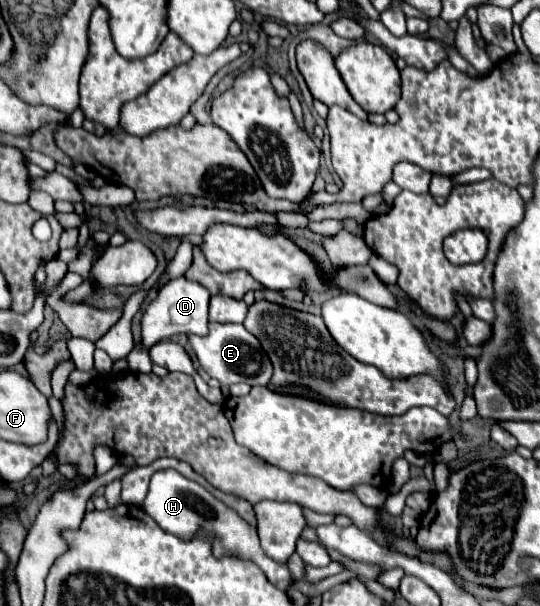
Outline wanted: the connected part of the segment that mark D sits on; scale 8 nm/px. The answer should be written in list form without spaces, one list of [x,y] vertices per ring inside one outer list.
[[[182,276],[166,284],[158,296],[148,304],[144,316],[142,316],[142,346],[150,349],[150,346],[158,344],[160,340],[166,340],[176,334],[184,336],[206,336],[208,334],[208,302],[210,294],[204,290],[204,286],[196,282],[188,282]]]

